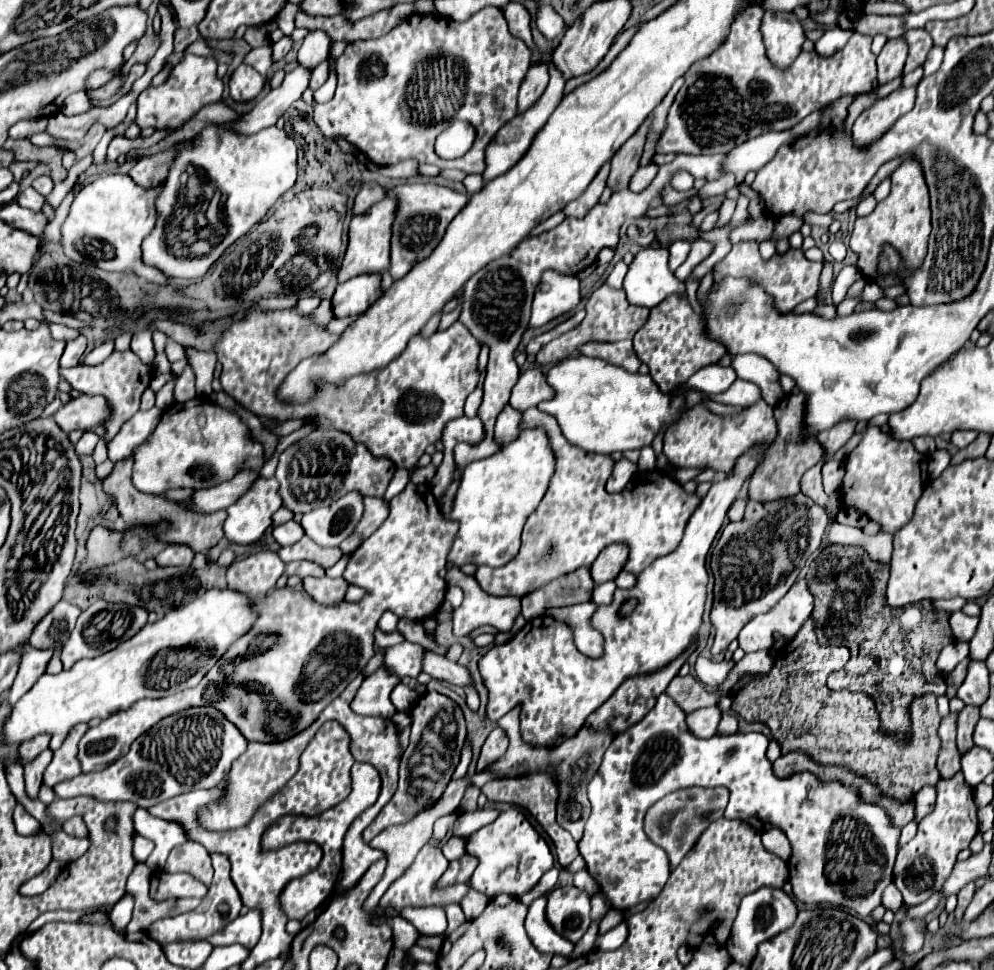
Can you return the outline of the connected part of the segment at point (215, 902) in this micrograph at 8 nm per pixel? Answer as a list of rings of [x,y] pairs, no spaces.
[[[212,854],[212,866],[214,866],[214,880],[208,888],[208,894],[202,898],[202,904],[186,914],[174,916],[174,918],[164,918],[154,922],[148,928],[150,938],[158,940],[162,946],[170,944],[170,942],[198,942],[198,940],[208,940],[210,936],[218,934],[220,930],[224,930],[232,920],[238,918],[240,908],[242,908],[242,900],[240,894],[234,886],[234,882],[230,880],[230,860],[224,854]]]

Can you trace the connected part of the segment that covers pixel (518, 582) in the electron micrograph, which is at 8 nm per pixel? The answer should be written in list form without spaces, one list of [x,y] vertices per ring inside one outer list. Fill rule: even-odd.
[[[530,408],[522,416],[524,428],[542,426],[548,430],[550,442],[558,452],[558,466],[546,496],[524,526],[522,548],[516,558],[512,558],[502,568],[478,566],[474,578],[488,594],[522,596],[530,590],[538,590],[538,586],[544,586],[564,572],[590,566],[596,556],[610,544],[628,546],[629,556],[624,569],[638,575],[656,558],[670,554],[680,544],[684,526],[700,504],[700,498],[682,494],[680,484],[658,470],[637,472],[633,475],[635,485],[630,484],[620,494],[608,494],[604,486],[615,464],[610,455],[594,452],[586,454],[582,448],[570,444],[562,436],[556,418],[540,412],[538,408]]]

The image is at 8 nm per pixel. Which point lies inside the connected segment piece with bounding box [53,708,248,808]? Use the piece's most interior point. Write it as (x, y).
(195, 748)

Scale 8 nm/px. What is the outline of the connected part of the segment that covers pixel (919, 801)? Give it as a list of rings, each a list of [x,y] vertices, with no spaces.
[[[926,786],[922,788],[916,796],[914,796],[914,822],[920,822],[924,816],[928,816],[934,810],[936,804],[936,788],[934,786]]]

